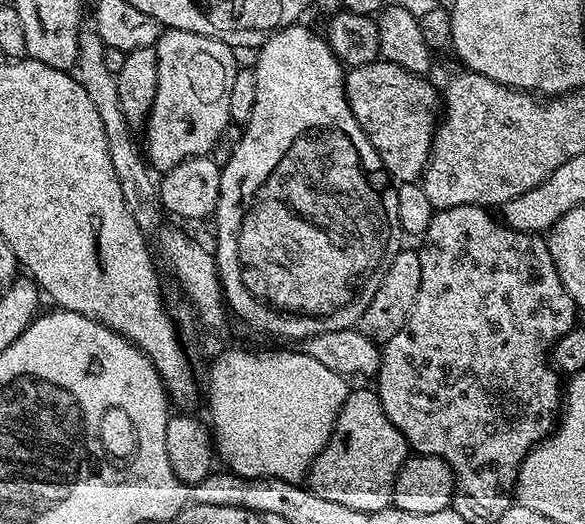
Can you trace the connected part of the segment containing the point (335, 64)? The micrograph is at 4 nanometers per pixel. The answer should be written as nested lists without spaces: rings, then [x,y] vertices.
[[[305,23],[289,25],[286,29],[271,34],[256,50],[255,56],[257,65],[252,66],[255,75],[255,111],[251,111],[251,119],[243,127],[242,133],[245,134],[238,139],[229,162],[224,162],[219,203],[215,214],[215,222],[217,221],[215,254],[225,304],[234,318],[237,316],[239,320],[246,321],[257,333],[270,333],[273,337],[291,337],[297,341],[323,332],[352,329],[367,311],[371,299],[375,299],[375,291],[379,291],[379,283],[383,283],[383,275],[387,275],[387,267],[391,267],[395,255],[403,248],[397,194],[390,191],[389,173],[351,111],[345,94],[346,70],[322,34],[320,37],[315,30],[308,29]]]

